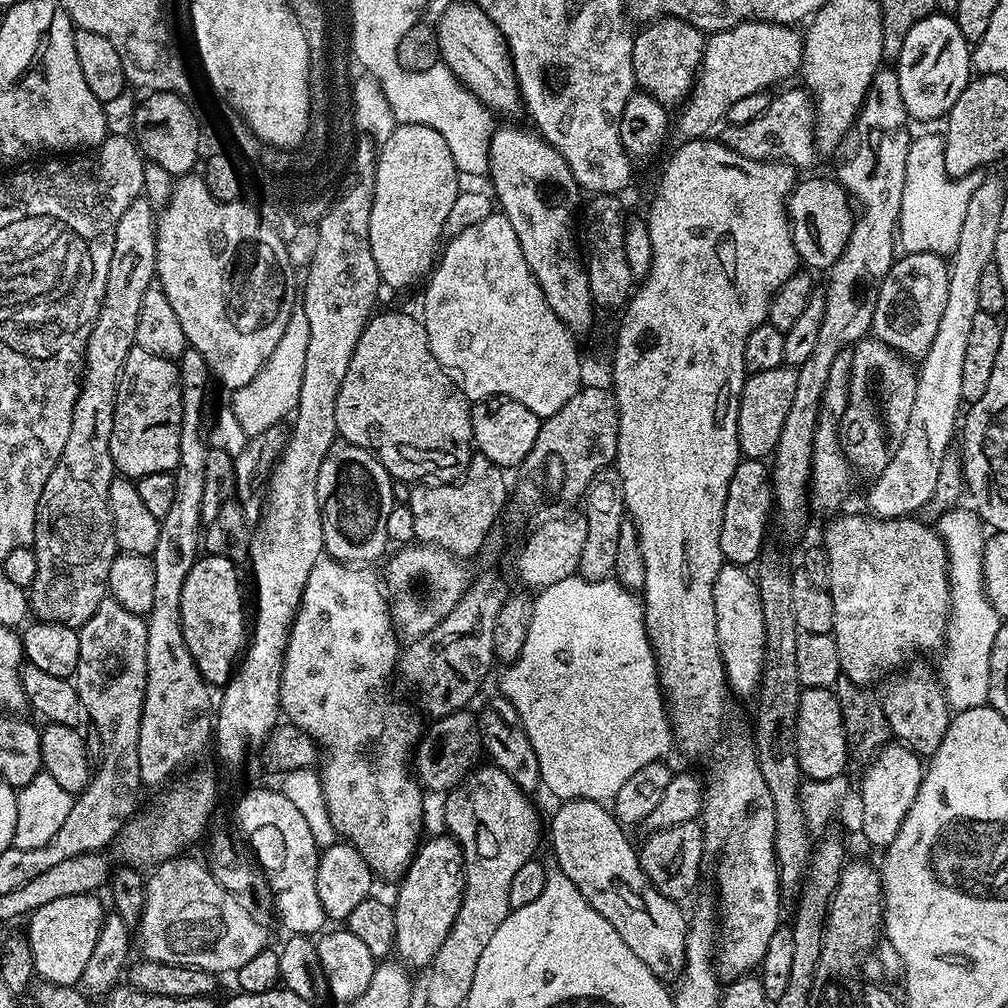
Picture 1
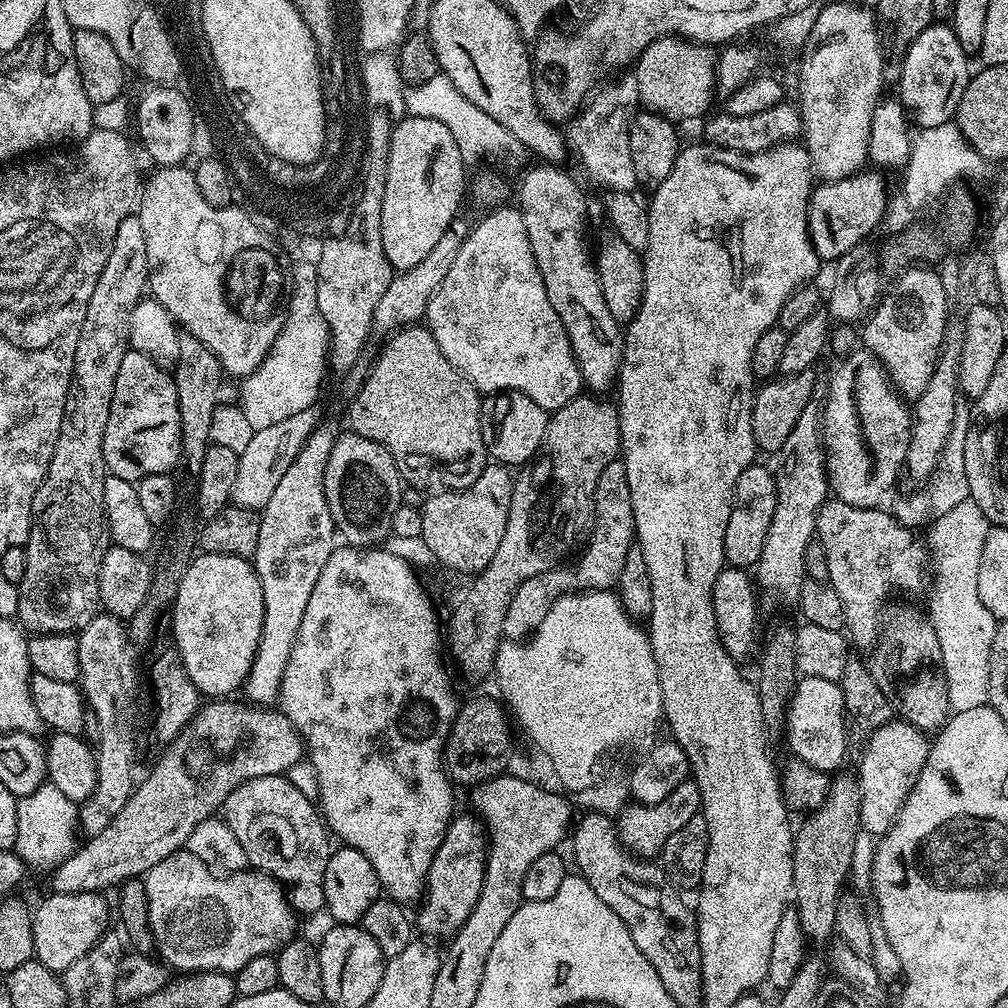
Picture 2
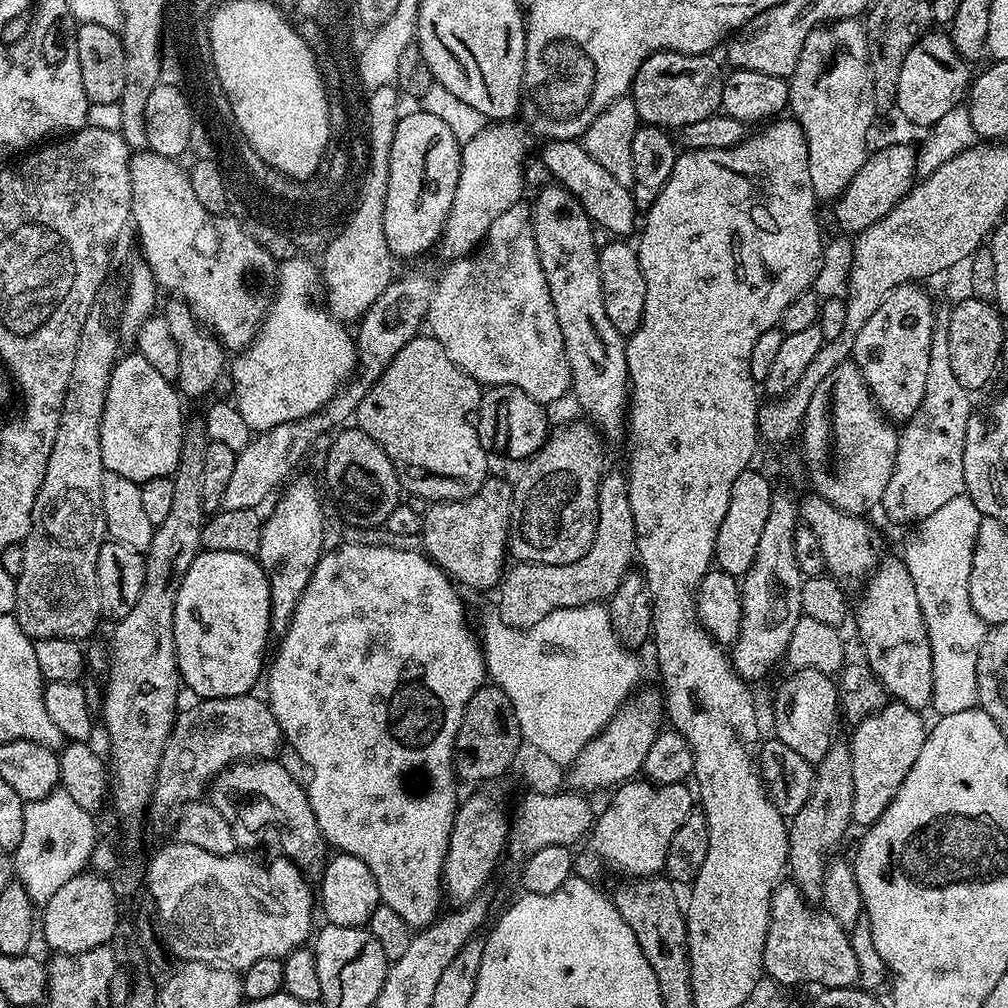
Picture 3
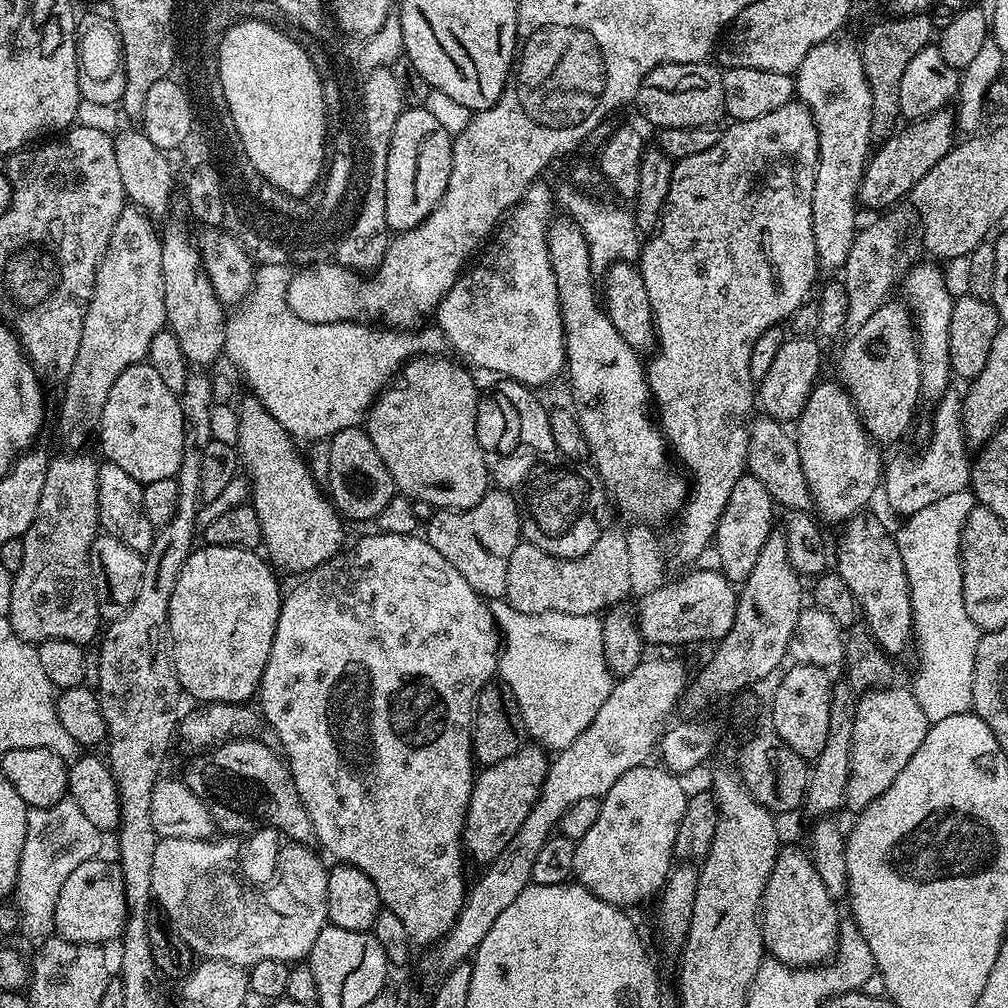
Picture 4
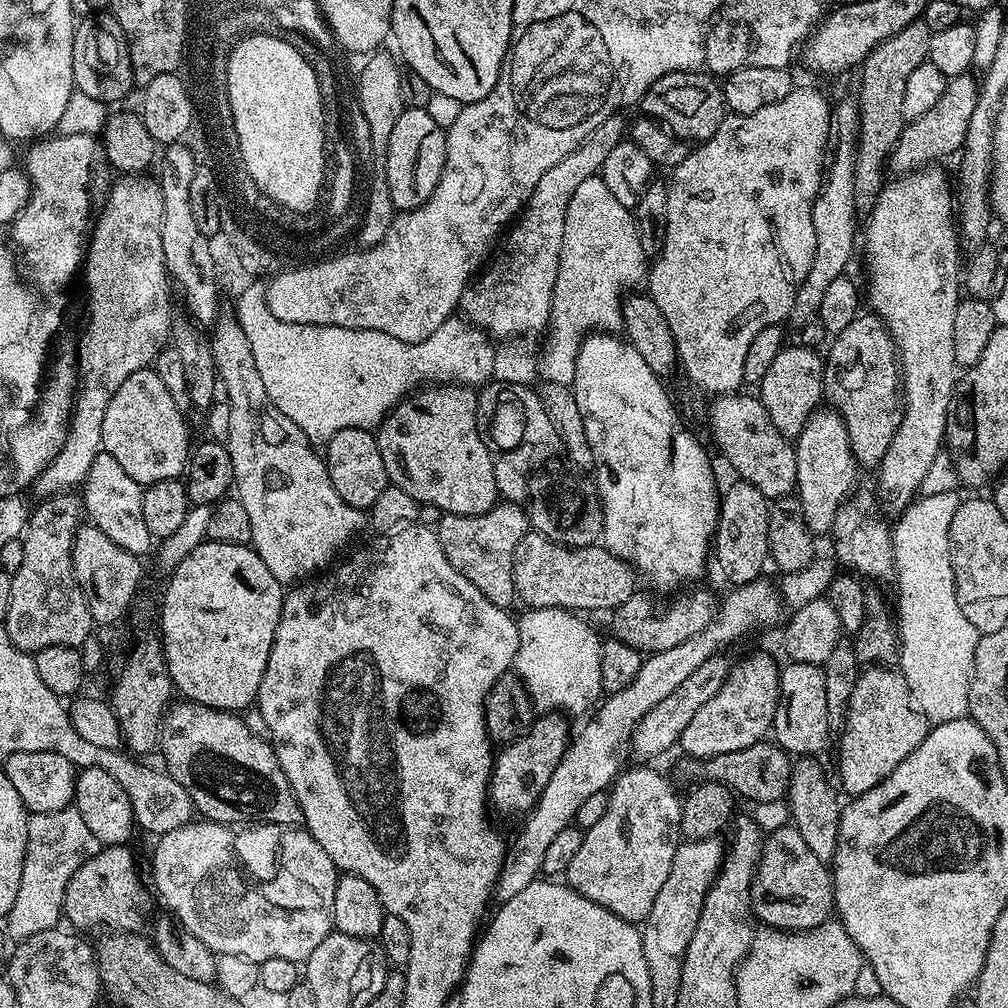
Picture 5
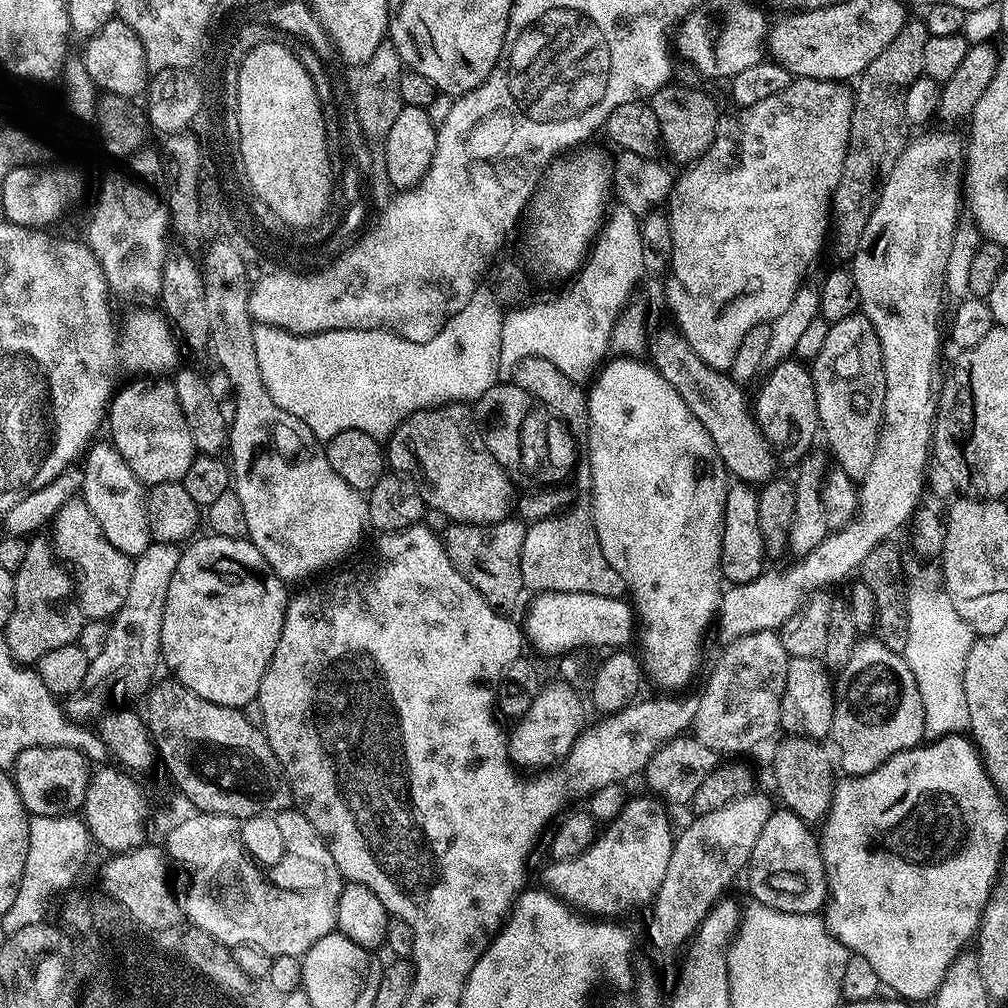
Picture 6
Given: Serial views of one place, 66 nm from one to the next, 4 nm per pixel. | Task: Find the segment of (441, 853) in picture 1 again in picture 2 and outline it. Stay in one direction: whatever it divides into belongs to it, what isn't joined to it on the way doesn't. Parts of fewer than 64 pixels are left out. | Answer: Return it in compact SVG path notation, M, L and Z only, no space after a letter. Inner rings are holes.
M453 815L448 821L448 829L444 832L442 842L430 862L428 877L424 880L424 894L418 904L420 913L414 916L415 927L419 931L421 928L425 932L423 933L425 937L455 936L458 929L466 922L466 918L470 918L478 902L478 894L482 890L484 881L486 840L477 821L474 818L473 820L468 816Z

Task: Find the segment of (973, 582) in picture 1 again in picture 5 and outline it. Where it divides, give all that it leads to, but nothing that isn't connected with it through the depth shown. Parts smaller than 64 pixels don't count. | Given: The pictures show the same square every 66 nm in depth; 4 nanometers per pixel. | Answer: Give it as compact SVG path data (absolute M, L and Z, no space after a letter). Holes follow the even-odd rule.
M950 491L946 493L921 495L913 499L911 503L903 509L904 512L897 518L896 524L892 528L892 545L894 546L894 562L896 570L894 573L894 585L896 584L896 608L894 604L894 620L898 625L898 671L904 676L909 684L910 694L913 702L919 708L921 714L933 725L945 724L951 720L963 720L968 716L968 703L970 702L970 682L972 681L972 671L974 670L974 650L980 641L981 632L962 614L962 606L958 606L956 597L956 587L954 586L954 566L952 565L952 551L950 550L950 522L954 522L954 510L958 510L962 499L959 491Z

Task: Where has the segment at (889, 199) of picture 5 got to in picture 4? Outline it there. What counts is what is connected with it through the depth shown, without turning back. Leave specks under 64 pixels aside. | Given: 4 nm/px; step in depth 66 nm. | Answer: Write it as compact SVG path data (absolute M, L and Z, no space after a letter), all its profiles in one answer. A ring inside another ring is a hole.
M920 264L909 267L902 280L903 299L906 301L914 321L916 343L920 349L920 395L936 402L949 391L948 379L954 373L950 366L950 314L952 313L953 293L948 293L944 276L935 268L937 265Z

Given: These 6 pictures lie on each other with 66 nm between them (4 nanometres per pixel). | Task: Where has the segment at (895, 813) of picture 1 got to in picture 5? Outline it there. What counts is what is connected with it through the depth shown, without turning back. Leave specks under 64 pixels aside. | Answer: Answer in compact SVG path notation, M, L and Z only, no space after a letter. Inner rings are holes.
M870 666L857 676L847 707L847 722L840 733L838 772L842 788L855 798L880 784L923 742L930 722L913 702L909 684L888 666Z

